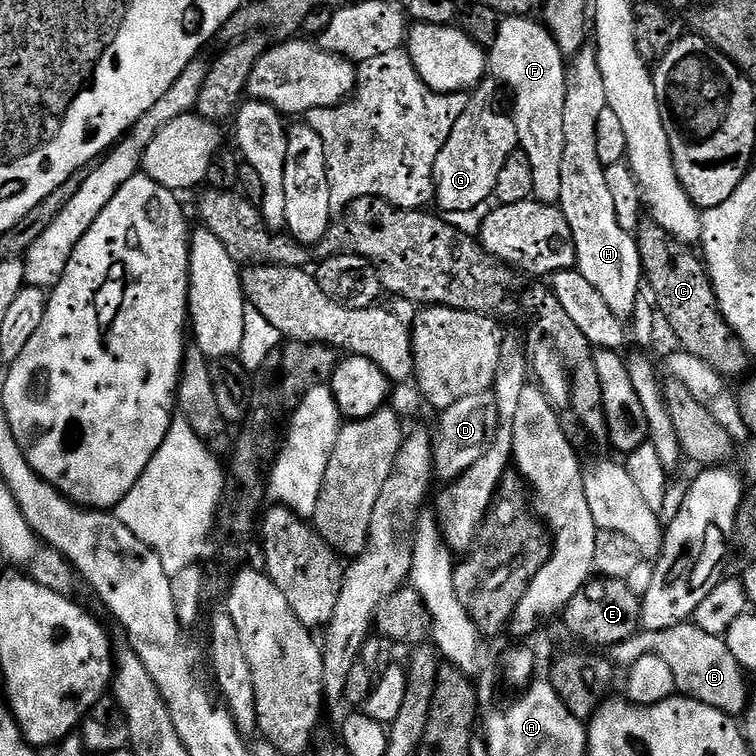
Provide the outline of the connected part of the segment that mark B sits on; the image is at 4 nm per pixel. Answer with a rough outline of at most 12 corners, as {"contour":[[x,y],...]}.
{"contour":[[692,622],[631,636],[617,665],[650,654],[679,695],[729,718],[749,703],[744,667],[723,636]]}

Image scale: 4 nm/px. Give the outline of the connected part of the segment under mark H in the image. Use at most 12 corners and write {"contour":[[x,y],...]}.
{"contour":[[591,47],[568,68],[558,207],[576,268],[621,318],[642,295],[598,158],[607,108]]}

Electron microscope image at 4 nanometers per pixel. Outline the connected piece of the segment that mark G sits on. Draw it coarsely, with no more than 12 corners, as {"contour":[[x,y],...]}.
{"contour":[[488,100],[458,118],[436,159],[445,213],[493,199],[519,142]]}

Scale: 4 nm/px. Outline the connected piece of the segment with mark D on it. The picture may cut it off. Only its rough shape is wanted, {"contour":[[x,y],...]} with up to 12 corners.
{"contour":[[491,391],[439,413],[433,473],[451,482],[490,448],[499,410]]}

